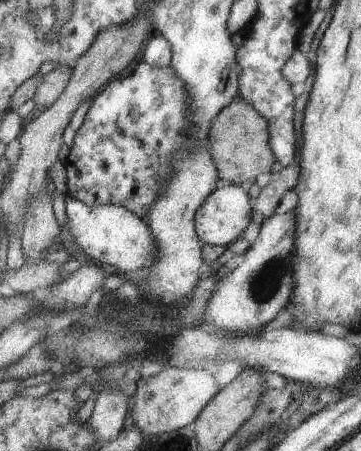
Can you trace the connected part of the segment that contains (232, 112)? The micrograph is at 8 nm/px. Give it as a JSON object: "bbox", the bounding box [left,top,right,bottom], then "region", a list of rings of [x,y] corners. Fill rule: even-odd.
{"bbox":[210,96,278,185],"region":[[[241,96],[218,114],[210,132],[210,141],[222,183],[241,185],[247,181],[255,182],[263,173],[272,173],[278,161],[272,147],[269,119]]]}

